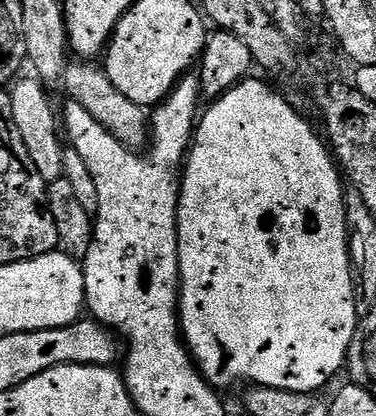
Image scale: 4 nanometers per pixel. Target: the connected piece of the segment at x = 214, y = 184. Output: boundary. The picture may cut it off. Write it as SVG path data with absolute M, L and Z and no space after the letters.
M249 79L241 85L235 85L226 95L211 102L207 106L208 110L203 110L194 130L194 144L182 169L180 204L176 206L176 238L180 260L180 332L201 375L217 390L225 391L239 381L248 381L253 386L281 388L282 391L312 395L315 394L315 389L323 390L327 381L345 368L348 348L358 324L352 258L348 256L348 220L344 214L346 185L325 138L321 134L319 137L312 130L311 123L282 94L275 93L267 85L267 80L264 81Z

